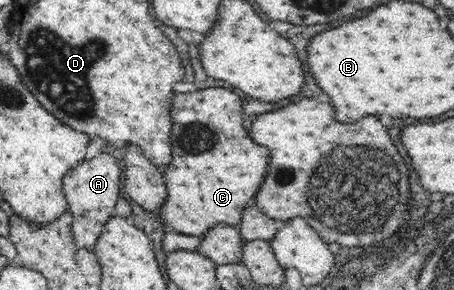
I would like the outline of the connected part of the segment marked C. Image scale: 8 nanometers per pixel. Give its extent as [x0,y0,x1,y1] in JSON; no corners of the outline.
[159,87,269,237]

